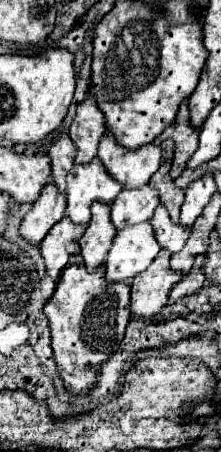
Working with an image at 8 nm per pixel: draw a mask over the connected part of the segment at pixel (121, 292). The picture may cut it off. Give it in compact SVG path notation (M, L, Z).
M71 262L61 272L55 292L45 304L45 314L51 328L51 348L65 388L71 394L85 396L97 382L97 368L119 348L131 320L129 284L109 284L105 280L105 264L97 272L87 272L83 262Z

